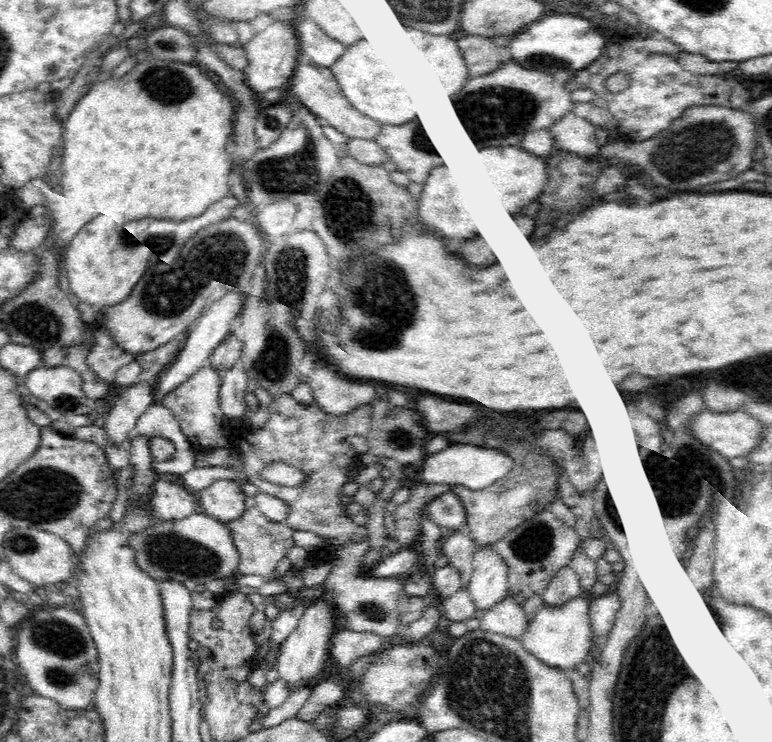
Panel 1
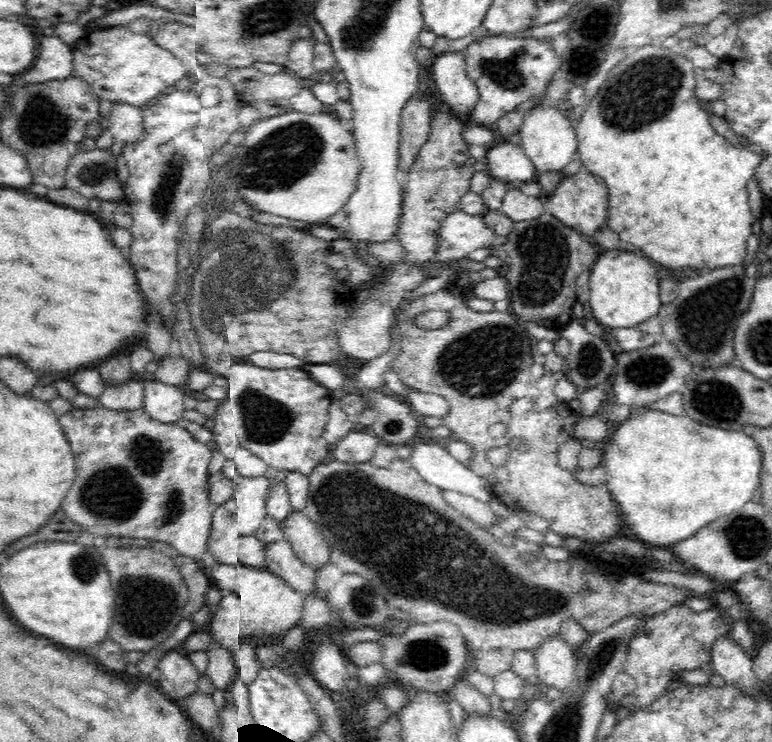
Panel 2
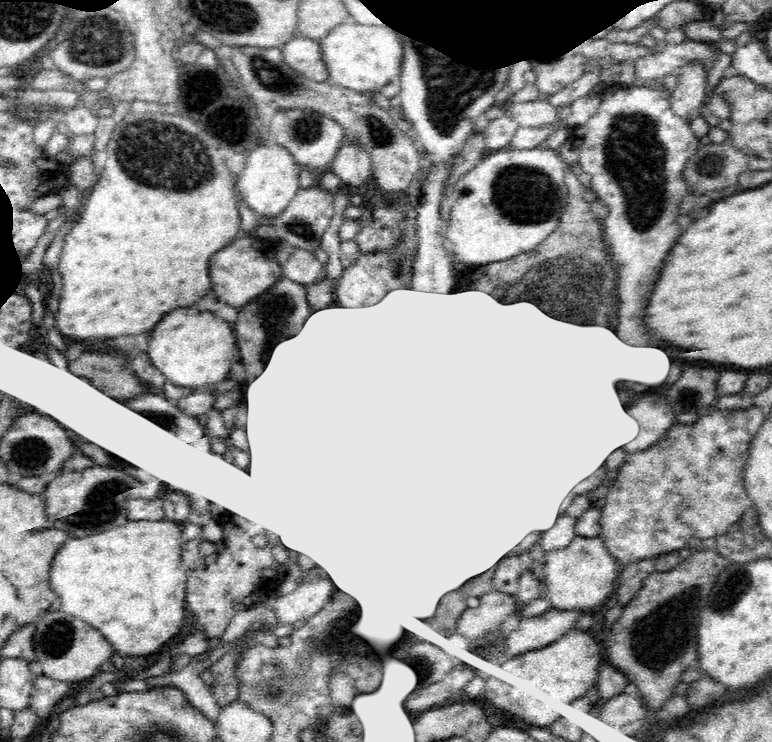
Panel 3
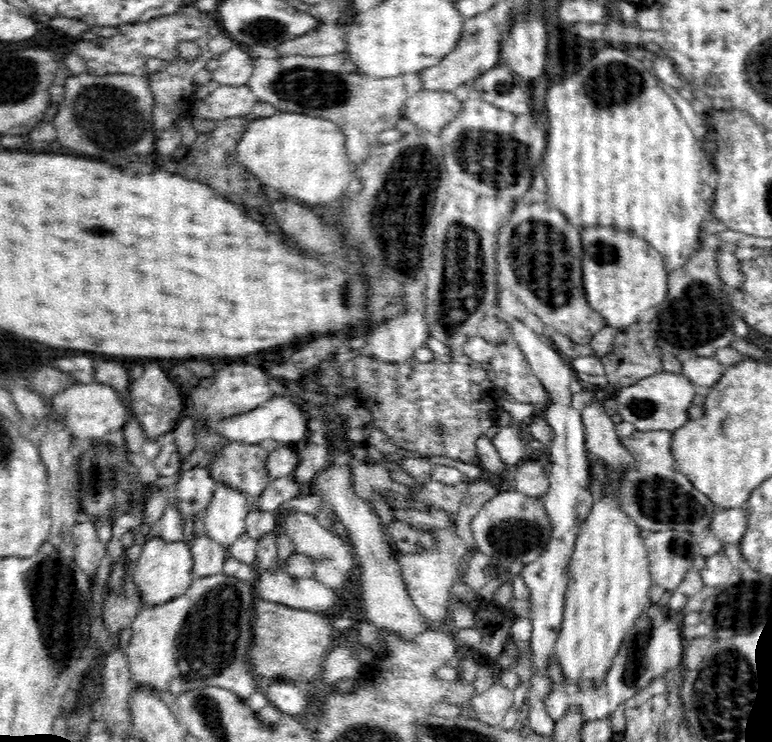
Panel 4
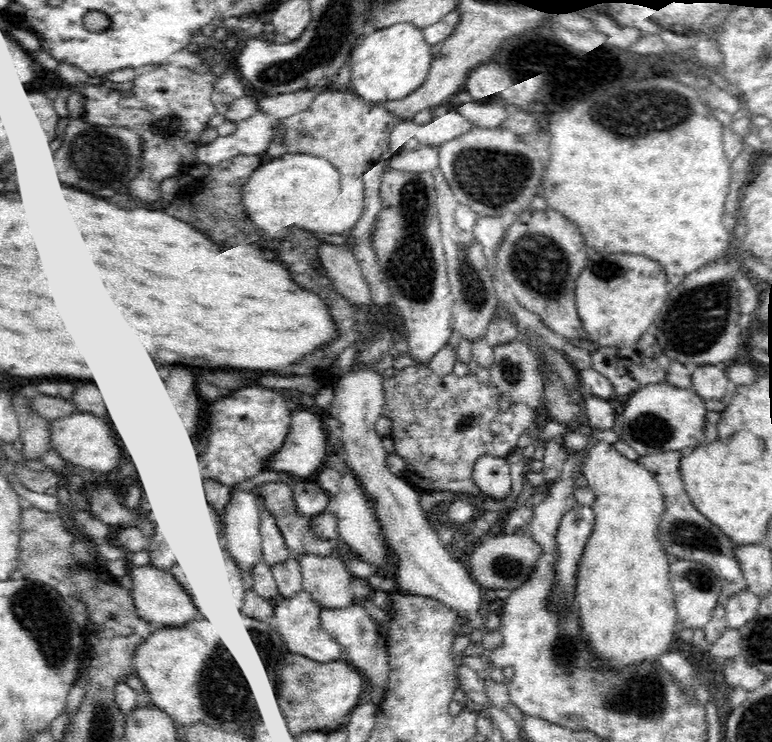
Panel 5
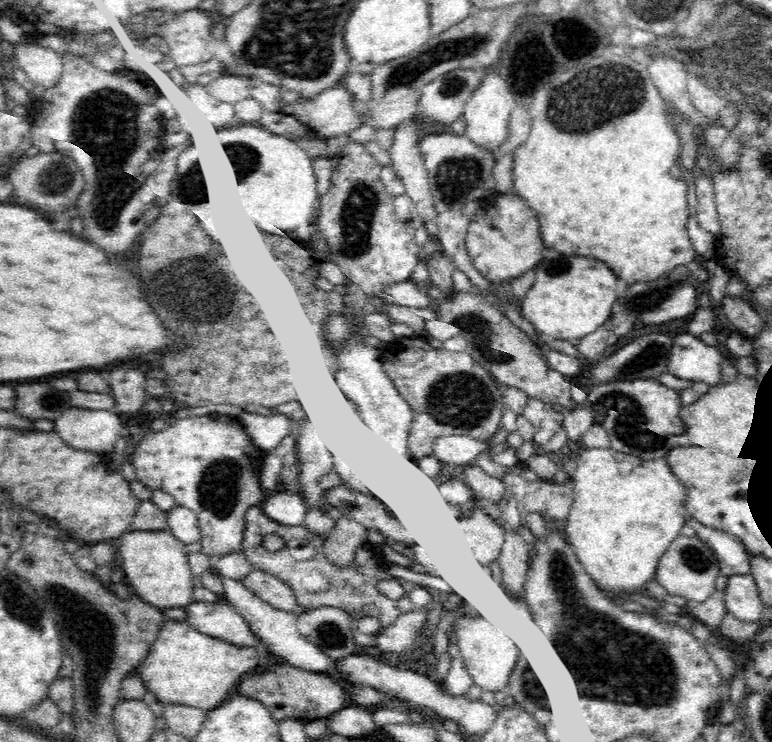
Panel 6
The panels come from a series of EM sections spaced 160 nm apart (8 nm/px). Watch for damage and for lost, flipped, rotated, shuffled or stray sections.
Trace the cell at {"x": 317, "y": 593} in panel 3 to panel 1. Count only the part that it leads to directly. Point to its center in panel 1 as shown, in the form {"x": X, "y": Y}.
{"x": 197, "y": 549}

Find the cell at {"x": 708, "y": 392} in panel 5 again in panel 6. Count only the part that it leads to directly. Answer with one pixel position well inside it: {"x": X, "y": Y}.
{"x": 691, "y": 360}

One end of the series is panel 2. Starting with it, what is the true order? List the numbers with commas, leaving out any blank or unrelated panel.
2, 3, 6, 5, 4, 1

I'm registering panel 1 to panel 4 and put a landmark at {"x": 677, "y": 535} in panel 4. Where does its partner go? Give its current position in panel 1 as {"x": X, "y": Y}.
{"x": 23, "y": 533}

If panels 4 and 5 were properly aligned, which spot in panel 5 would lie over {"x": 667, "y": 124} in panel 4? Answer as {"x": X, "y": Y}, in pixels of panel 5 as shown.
{"x": 698, "y": 139}

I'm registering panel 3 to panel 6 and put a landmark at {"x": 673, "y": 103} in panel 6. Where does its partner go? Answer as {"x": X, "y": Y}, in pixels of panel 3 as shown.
{"x": 87, "y": 155}

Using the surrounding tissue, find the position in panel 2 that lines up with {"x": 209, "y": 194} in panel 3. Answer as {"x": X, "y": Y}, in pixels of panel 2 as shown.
{"x": 600, "y": 128}

